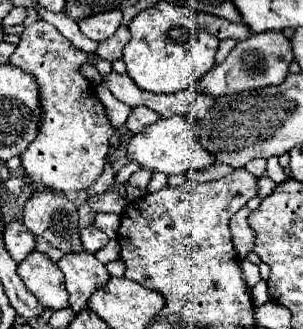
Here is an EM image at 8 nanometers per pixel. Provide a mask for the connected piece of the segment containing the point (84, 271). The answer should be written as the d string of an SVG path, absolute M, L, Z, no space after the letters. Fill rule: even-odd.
M67 253L59 259L59 269L65 275L65 285L69 291L69 303L75 313L85 309L87 299L93 291L109 281L109 273L103 263L91 253Z

